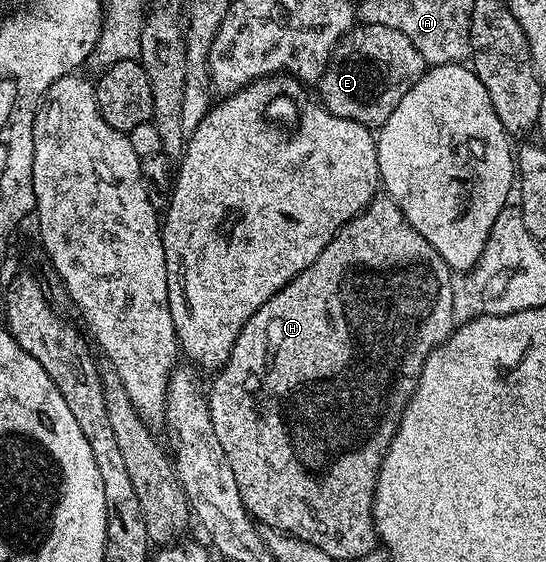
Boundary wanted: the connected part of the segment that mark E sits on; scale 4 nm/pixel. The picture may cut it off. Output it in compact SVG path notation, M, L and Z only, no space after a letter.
M356 24L335 45L322 75L319 76L318 100L324 109L341 119L353 119L368 129L378 130L393 115L393 107L401 103L401 95L421 79L425 71L423 56L393 27Z

